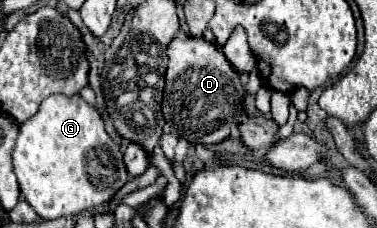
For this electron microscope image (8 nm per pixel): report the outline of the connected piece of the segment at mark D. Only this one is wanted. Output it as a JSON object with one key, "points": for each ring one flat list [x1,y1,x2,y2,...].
{"points":[[178,36,168,44,168,70,166,70,166,86,164,86,164,100,162,100,162,114,166,118,166,130,176,138,184,138,190,144,218,144,230,138,232,130,240,126,240,116,244,116,244,86,240,82,238,70,226,62,222,48,206,38,194,36]]}

